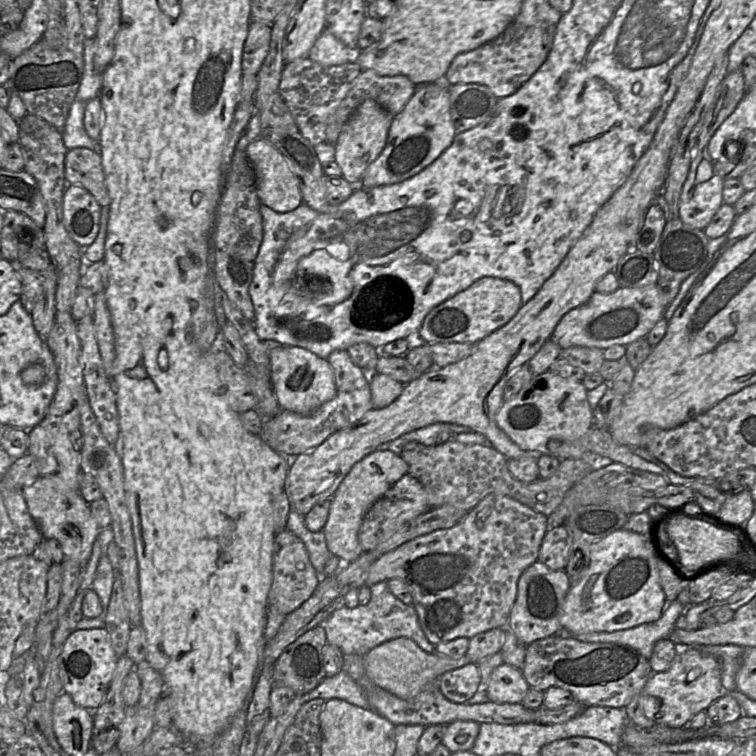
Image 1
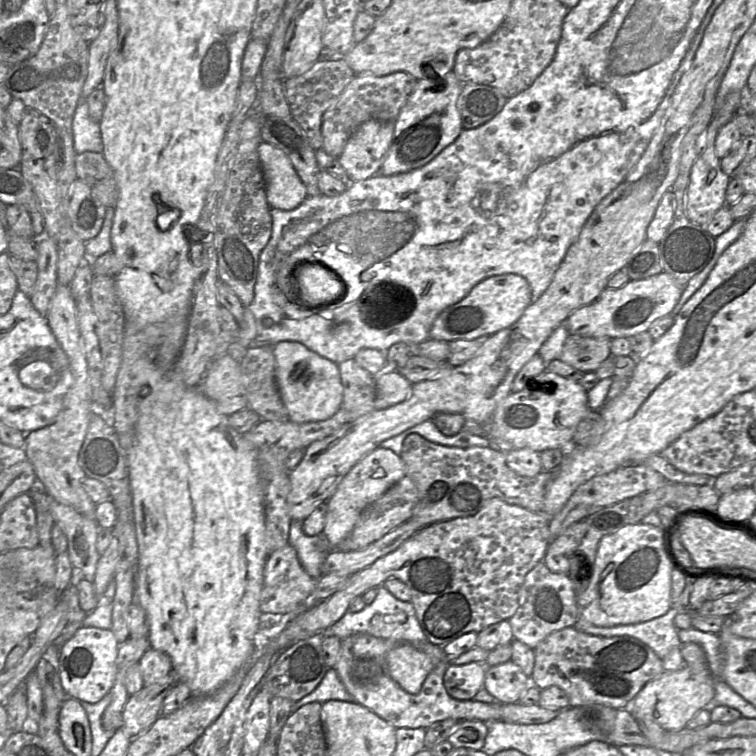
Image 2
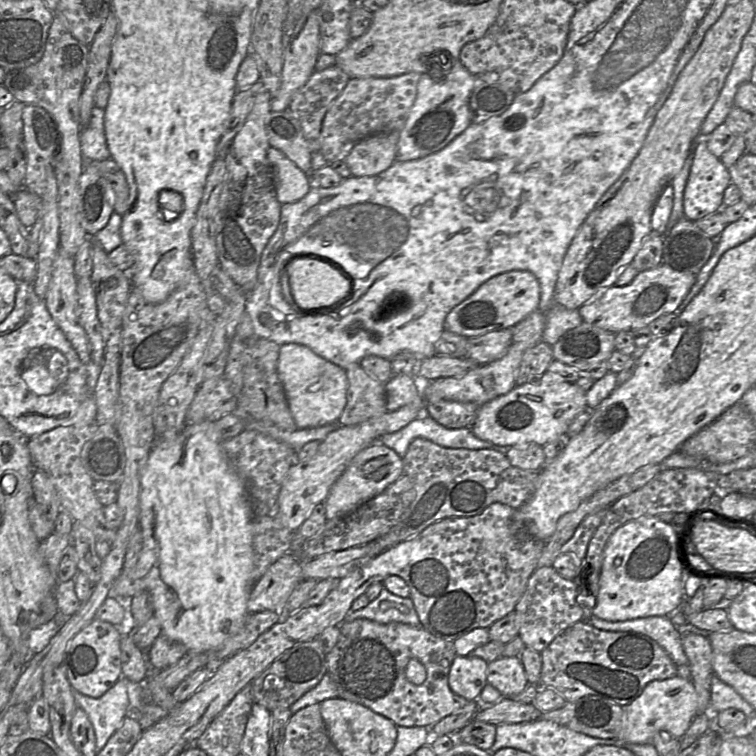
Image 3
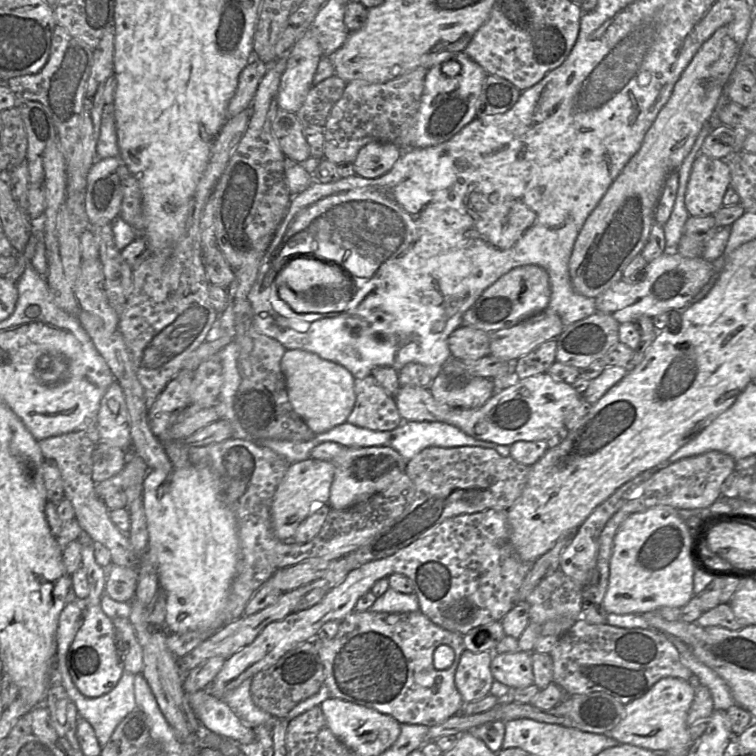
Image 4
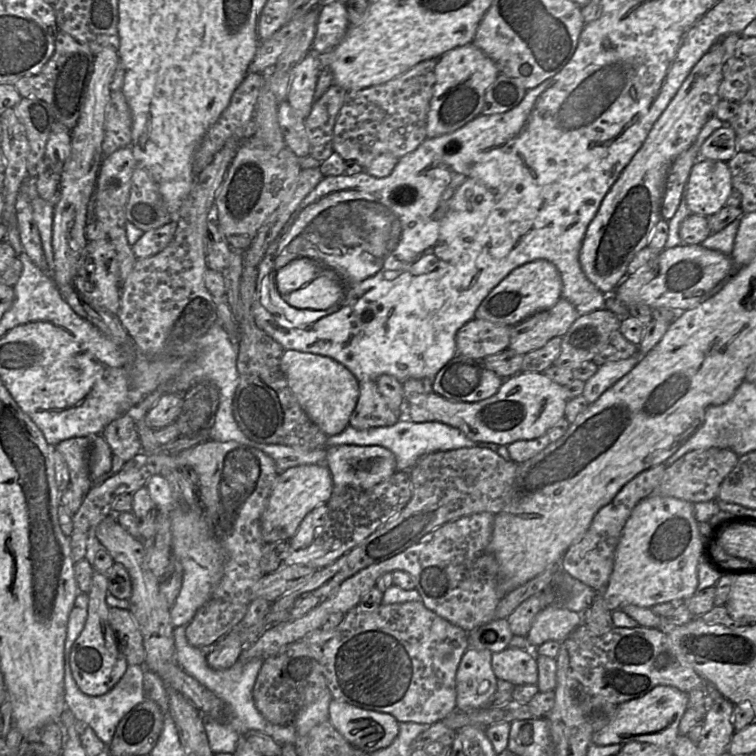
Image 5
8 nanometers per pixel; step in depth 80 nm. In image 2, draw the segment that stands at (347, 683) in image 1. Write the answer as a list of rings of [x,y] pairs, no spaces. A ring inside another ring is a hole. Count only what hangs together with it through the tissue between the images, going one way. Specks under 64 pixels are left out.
[[[334,668],[327,669],[318,686],[308,695],[294,704],[294,710],[311,702],[324,703],[329,700],[354,702],[353,696],[346,690]]]

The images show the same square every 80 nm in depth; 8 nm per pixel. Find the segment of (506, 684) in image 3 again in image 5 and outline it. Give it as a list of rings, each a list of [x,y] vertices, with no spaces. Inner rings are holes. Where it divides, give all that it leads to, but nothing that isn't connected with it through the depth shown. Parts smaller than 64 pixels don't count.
[[[508,646],[492,654],[491,664],[498,679],[508,681],[515,686],[537,684],[538,666],[533,652]]]

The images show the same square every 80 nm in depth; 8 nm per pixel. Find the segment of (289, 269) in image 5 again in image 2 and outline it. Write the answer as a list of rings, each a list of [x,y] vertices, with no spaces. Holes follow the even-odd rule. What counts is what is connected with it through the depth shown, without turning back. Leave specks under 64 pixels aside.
[[[313,261],[297,262],[290,277],[295,302],[307,308],[320,308],[346,294],[346,285],[331,268]]]

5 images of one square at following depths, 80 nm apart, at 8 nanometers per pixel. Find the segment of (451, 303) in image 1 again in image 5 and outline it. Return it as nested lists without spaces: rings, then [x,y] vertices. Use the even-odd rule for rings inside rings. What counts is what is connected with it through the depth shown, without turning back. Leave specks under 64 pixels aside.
[[[545,259],[523,264],[512,270],[485,297],[474,318],[514,326],[530,316],[554,306],[562,295],[562,280],[556,266]]]

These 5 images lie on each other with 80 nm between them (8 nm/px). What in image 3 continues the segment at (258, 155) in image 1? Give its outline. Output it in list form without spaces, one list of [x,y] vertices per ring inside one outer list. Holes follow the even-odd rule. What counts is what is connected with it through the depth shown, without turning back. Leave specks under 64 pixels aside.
[[[274,147],[267,150],[267,158],[274,171],[276,197],[282,205],[296,202],[308,194],[312,187],[310,175]]]

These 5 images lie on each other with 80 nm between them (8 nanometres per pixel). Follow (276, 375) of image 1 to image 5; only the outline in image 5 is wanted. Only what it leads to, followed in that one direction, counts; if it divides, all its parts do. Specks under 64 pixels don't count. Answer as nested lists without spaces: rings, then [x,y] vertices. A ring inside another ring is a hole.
[[[285,350],[281,369],[302,409],[325,434],[339,434],[349,425],[359,397],[360,383],[344,365],[328,356]]]

